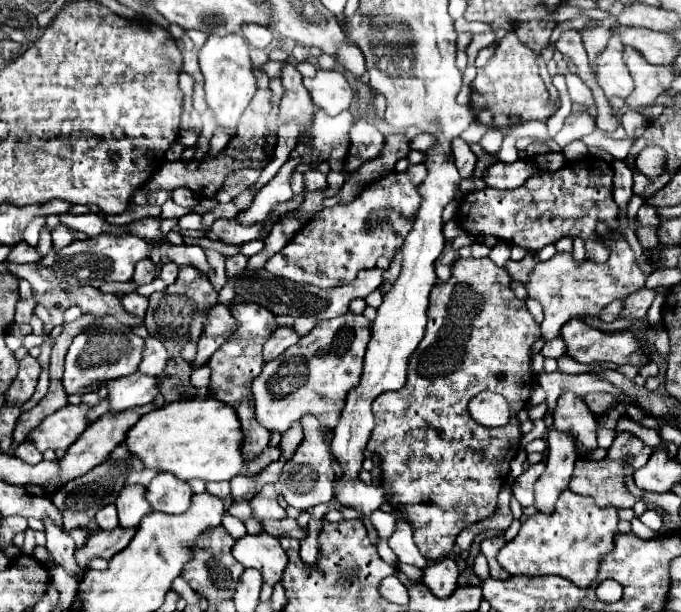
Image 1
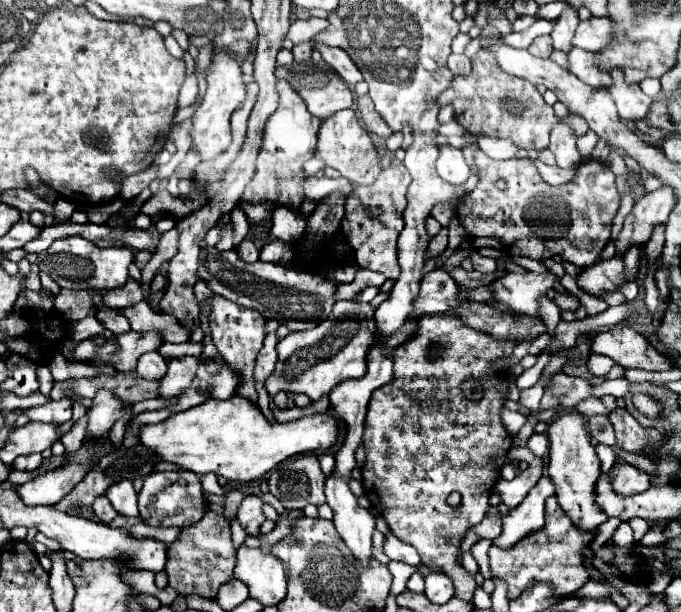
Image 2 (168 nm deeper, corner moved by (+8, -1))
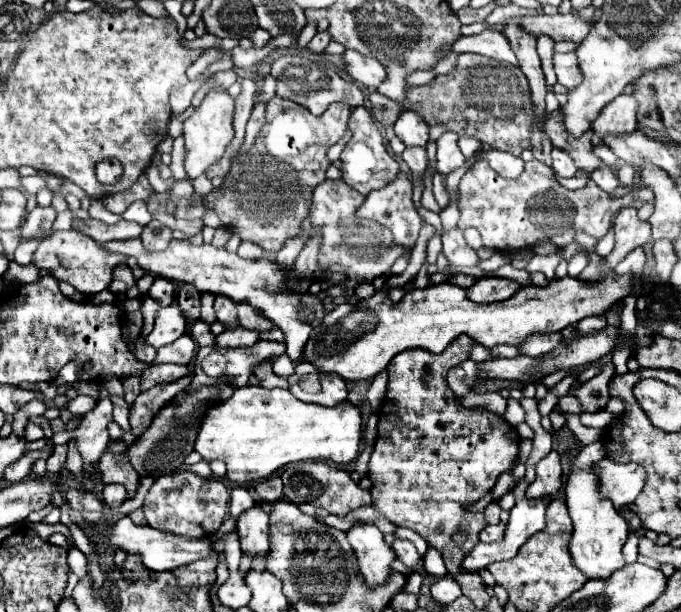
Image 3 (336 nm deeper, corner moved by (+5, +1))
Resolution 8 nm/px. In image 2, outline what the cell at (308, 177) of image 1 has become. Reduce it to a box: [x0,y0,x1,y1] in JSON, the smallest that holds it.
[304,176,353,200]

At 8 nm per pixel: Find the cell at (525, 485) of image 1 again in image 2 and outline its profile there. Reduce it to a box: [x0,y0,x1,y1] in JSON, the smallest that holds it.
[496,446,544,508]

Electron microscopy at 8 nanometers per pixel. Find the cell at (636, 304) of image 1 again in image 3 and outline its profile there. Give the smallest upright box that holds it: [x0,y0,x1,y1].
[519,334,561,358]

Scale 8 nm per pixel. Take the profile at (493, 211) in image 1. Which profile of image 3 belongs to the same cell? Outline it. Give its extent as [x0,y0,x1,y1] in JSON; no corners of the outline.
[459,160,654,252]

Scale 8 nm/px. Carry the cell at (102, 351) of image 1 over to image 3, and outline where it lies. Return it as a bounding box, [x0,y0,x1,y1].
[145,304,189,348]

